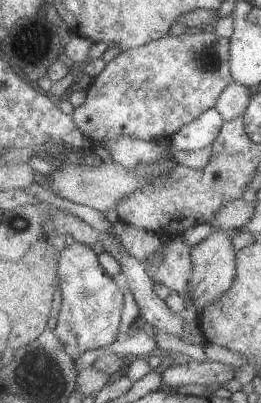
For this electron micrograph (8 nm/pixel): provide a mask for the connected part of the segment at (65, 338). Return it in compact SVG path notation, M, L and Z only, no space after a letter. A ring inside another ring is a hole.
M78 241L70 246L61 246L58 263L59 286L62 290L62 308L58 316L56 333L66 352L76 360L106 352L106 347L116 343L121 331L123 314L123 290L116 286L115 276L101 266L98 255Z

